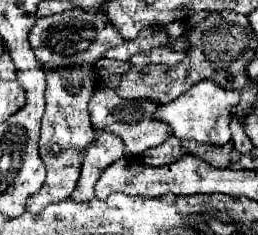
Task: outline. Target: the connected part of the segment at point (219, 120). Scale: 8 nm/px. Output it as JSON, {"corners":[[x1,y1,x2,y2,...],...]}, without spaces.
{"corners":[[202,80,194,84,188,92,180,94,176,100,168,104,160,104,154,112,156,120,168,124,172,128,172,136,180,140,196,140,196,142,208,142,208,144,228,144,230,140,230,114,232,108,238,104,240,94,224,90,216,86,210,80]]}

